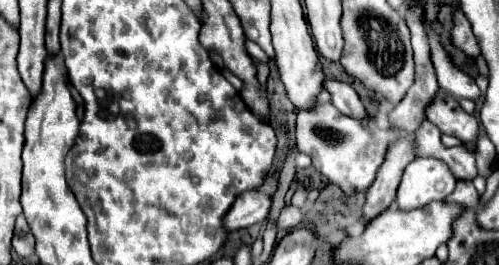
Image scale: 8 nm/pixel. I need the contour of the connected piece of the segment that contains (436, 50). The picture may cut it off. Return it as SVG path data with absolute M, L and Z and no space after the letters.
M427 22L427 34L429 34L431 60L433 60L433 66L435 66L435 72L437 72L439 86L455 98L467 98L467 100L477 102L481 98L481 90L477 88L477 84L471 76L467 76L465 72L461 72L459 68L453 66L453 62L449 60L449 54L439 44L439 36L433 32L429 22Z

